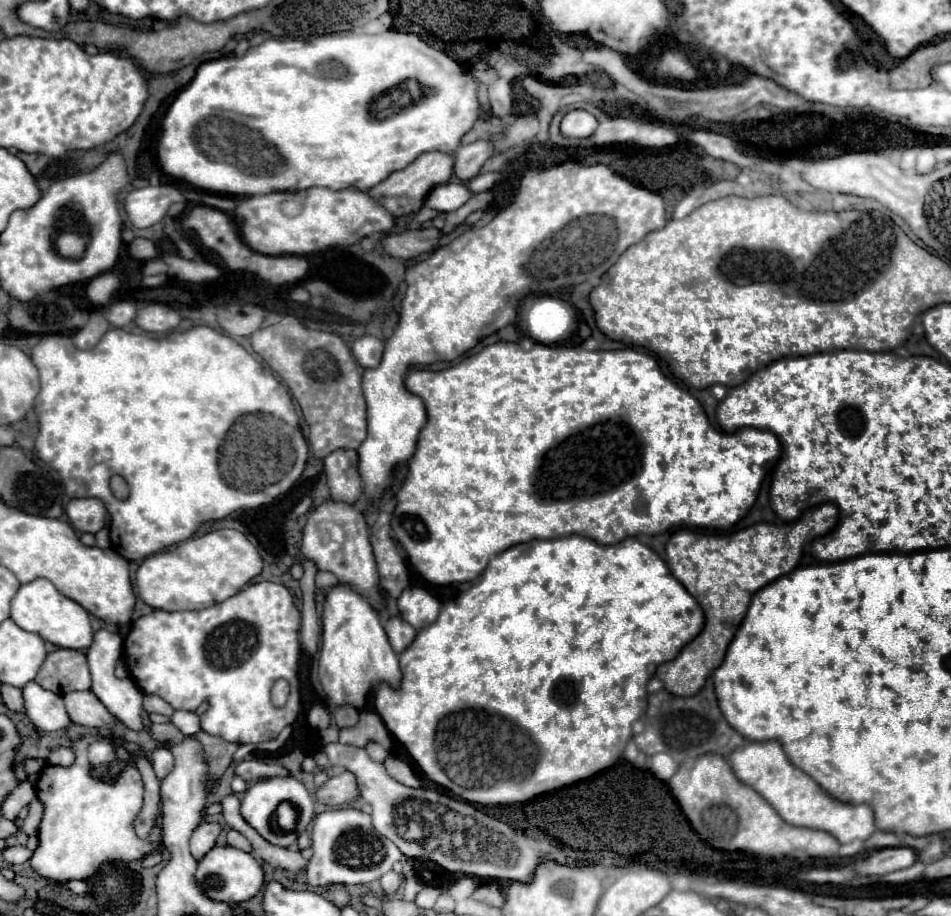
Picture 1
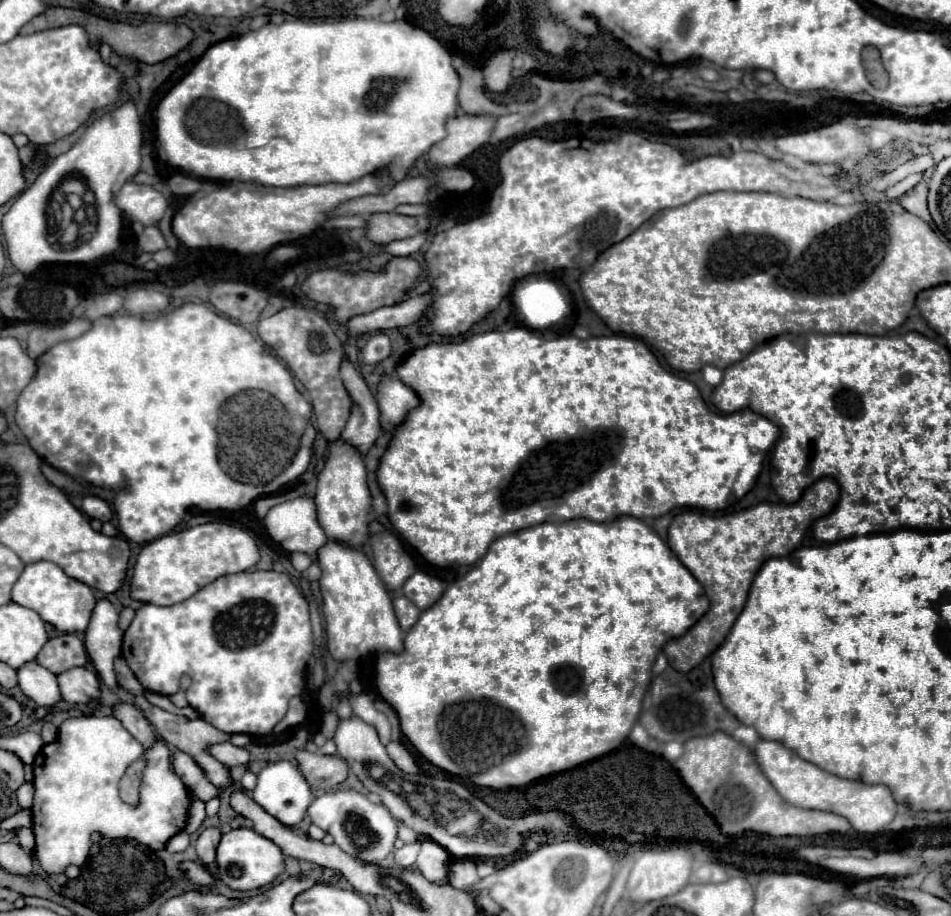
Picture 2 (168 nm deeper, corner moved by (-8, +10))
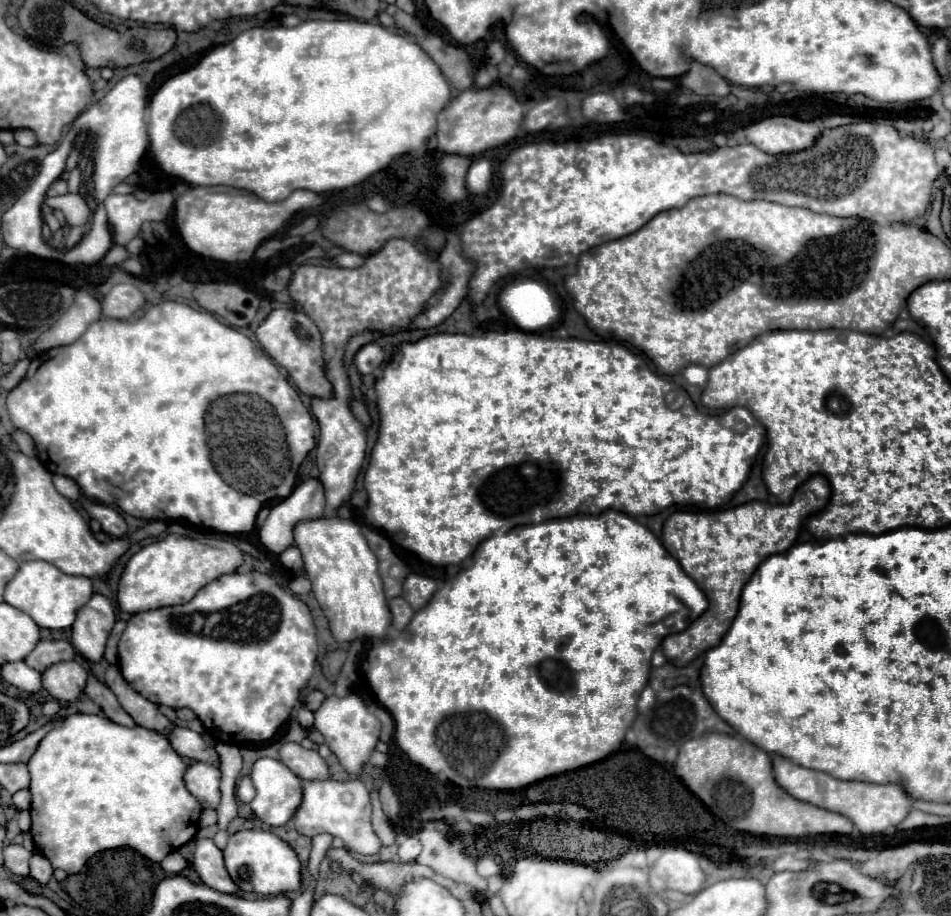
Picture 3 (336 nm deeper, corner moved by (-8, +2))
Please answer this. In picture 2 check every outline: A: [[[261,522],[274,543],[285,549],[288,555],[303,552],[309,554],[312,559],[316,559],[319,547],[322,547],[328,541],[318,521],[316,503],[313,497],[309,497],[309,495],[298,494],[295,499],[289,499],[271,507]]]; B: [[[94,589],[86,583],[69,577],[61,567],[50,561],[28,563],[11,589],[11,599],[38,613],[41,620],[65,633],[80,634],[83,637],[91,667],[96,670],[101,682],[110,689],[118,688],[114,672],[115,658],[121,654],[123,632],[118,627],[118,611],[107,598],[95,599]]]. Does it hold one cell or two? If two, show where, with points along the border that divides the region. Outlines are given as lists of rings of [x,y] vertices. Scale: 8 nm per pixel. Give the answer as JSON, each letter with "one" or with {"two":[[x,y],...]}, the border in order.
{"A":"one","B":{"two":[[98,600],[90,612],[86,629],[82,636]]}}

